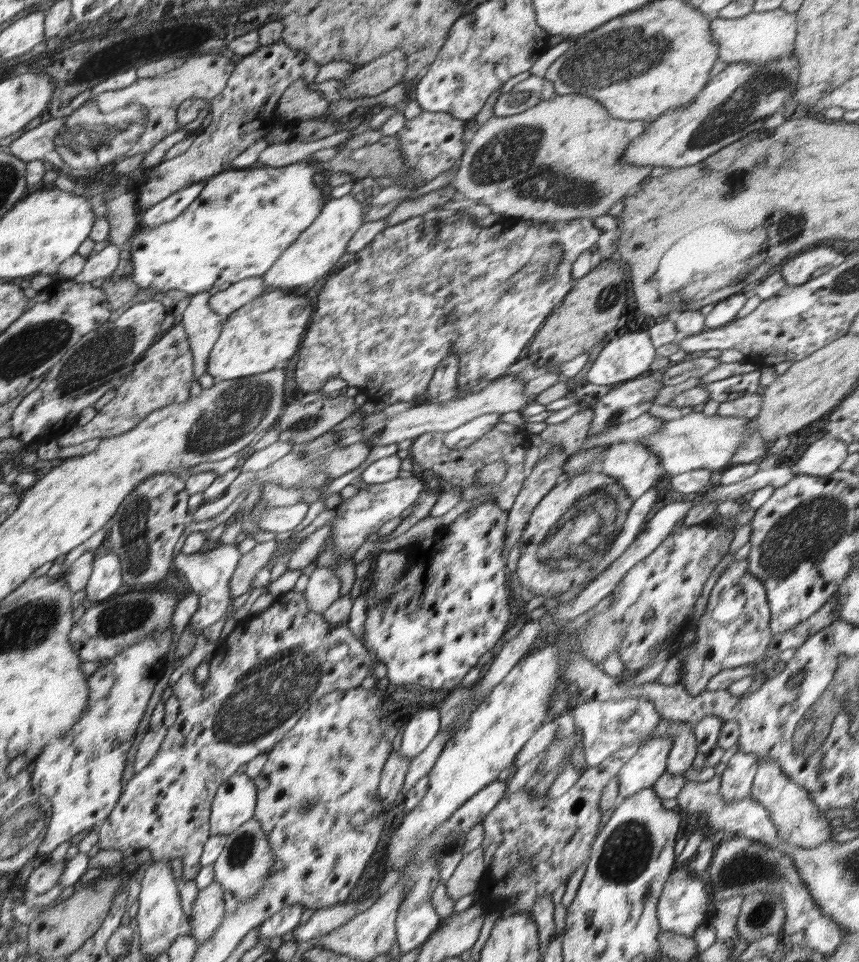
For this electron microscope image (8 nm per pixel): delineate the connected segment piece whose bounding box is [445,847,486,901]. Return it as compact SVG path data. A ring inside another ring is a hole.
M476 848L472 853L463 857L445 885L450 900L457 901L466 894L475 893L485 871L484 849Z

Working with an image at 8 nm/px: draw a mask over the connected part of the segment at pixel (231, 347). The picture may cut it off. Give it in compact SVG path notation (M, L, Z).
M270 290L270 294L254 298L253 302L226 318L220 336L211 348L206 374L214 380L224 381L270 372L285 365L300 346L310 314L310 300L304 296L290 296L282 294L282 290Z

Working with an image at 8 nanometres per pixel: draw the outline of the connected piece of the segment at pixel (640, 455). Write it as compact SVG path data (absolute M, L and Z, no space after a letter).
M641 441L613 443L608 450L600 472L617 478L617 483L634 501L650 490L658 478L665 476L659 458Z

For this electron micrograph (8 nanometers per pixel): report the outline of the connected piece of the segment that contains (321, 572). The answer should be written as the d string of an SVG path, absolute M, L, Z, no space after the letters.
M318 567L310 571L307 587L303 592L310 611L320 615L340 598L340 579L328 567Z

